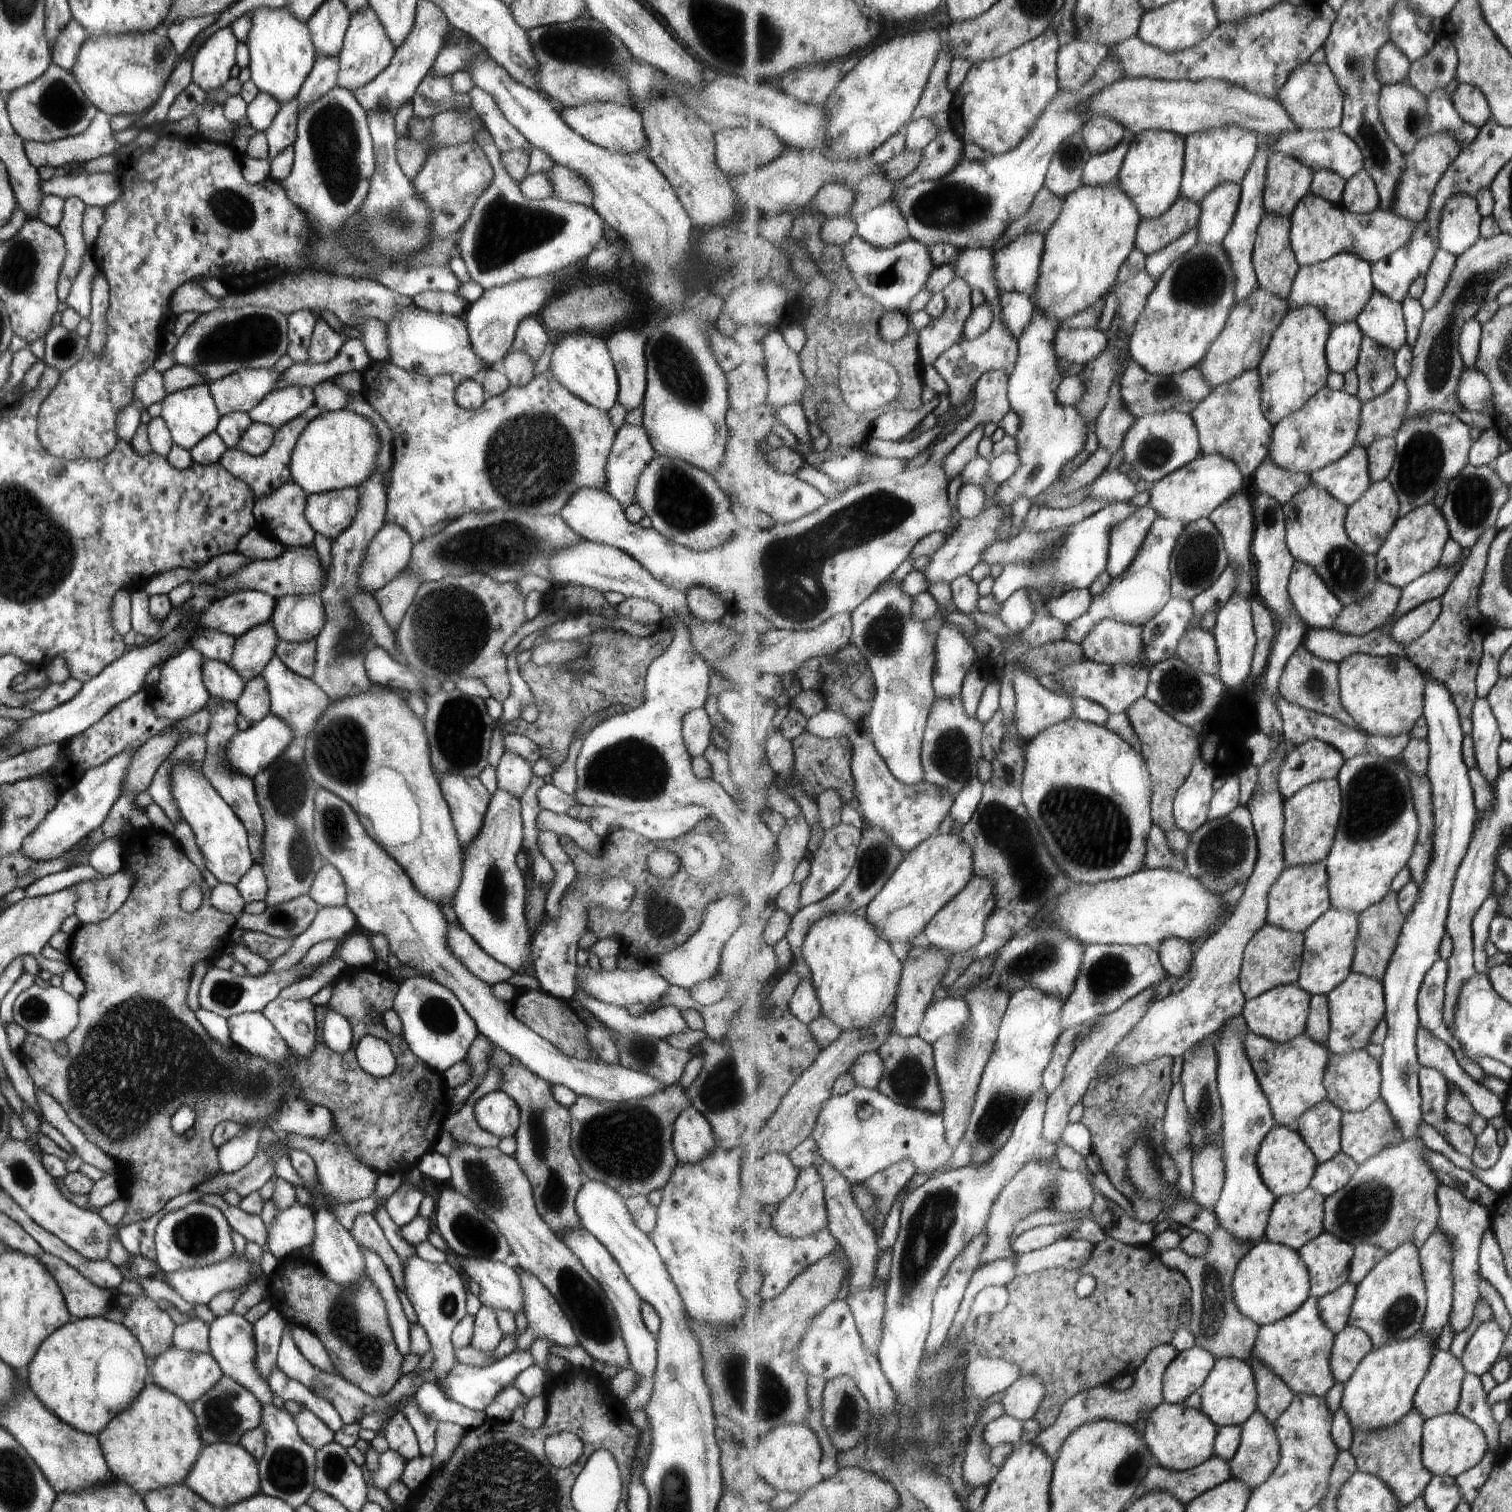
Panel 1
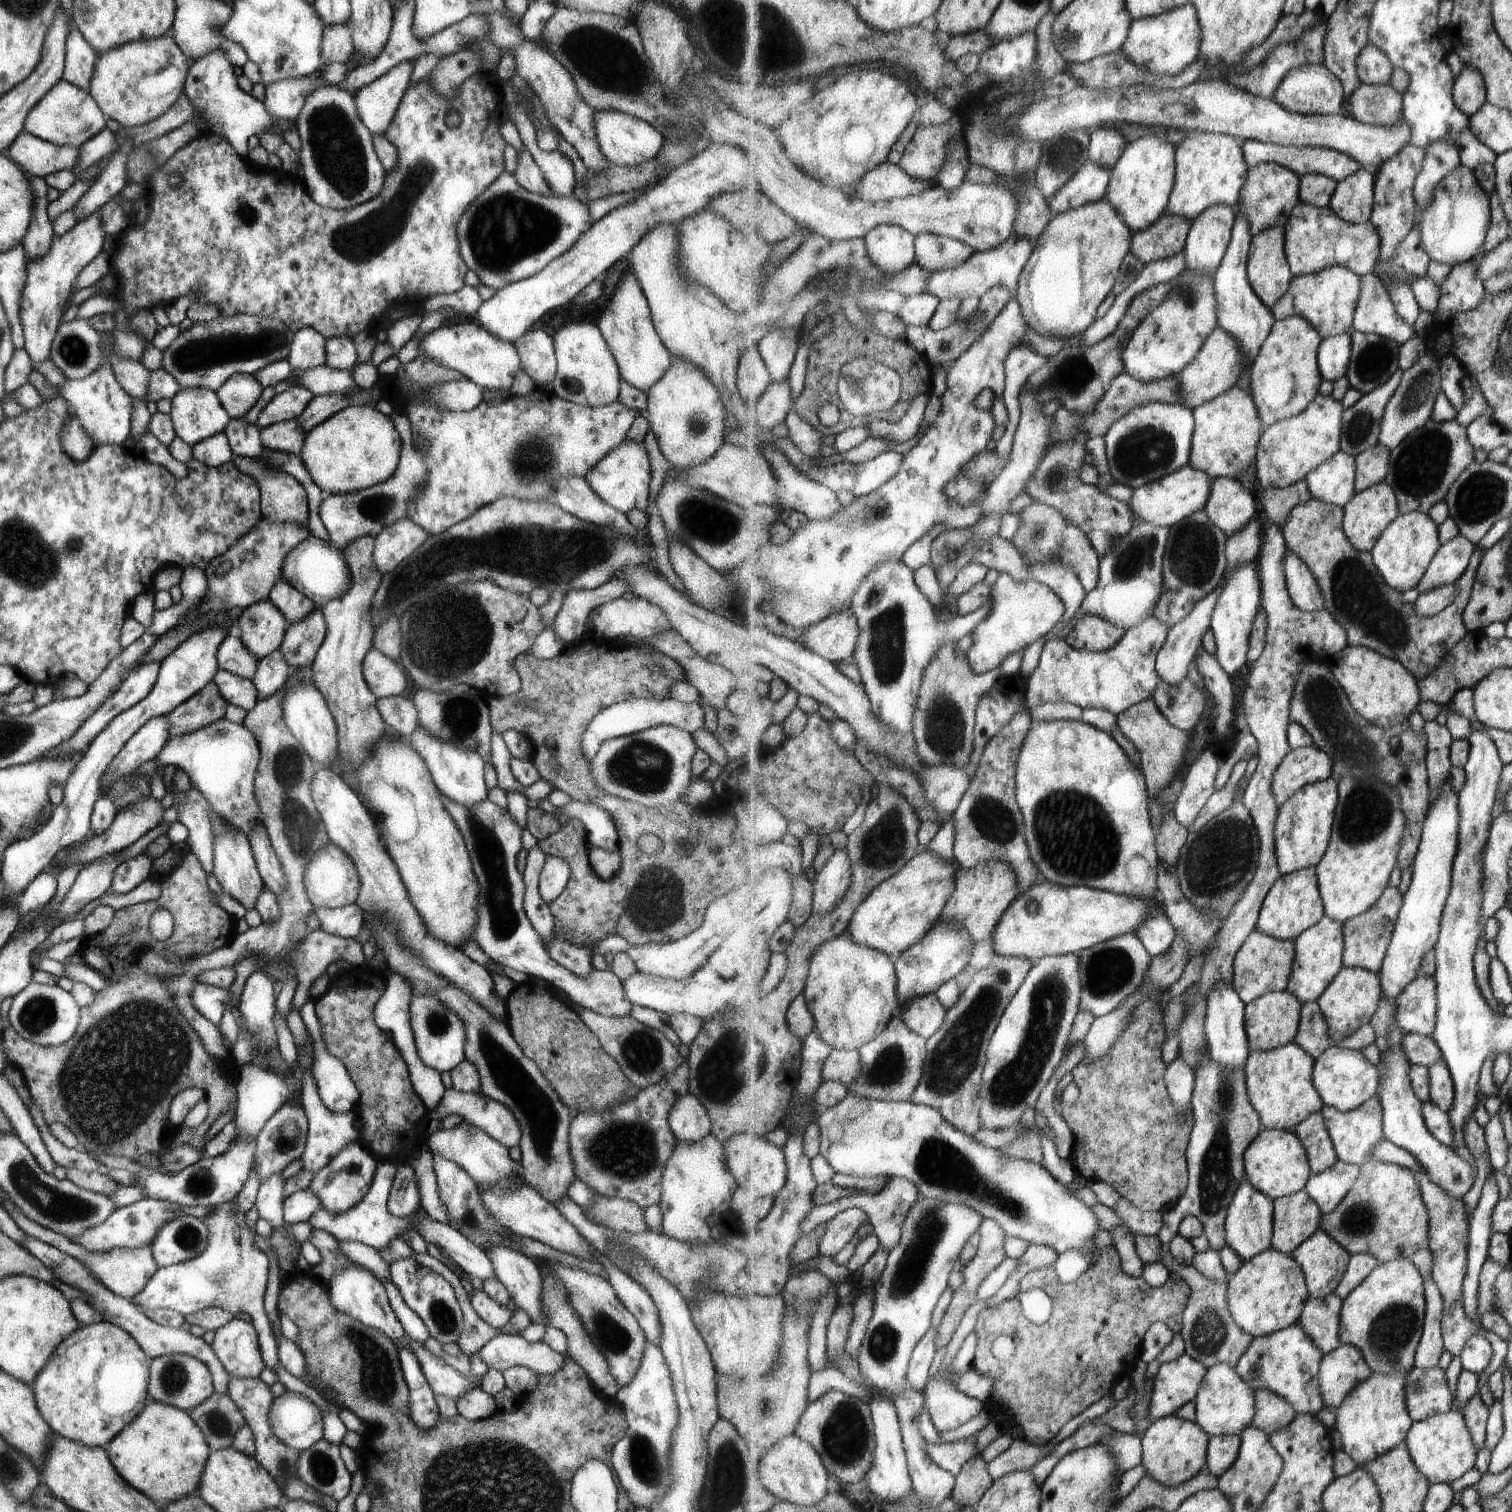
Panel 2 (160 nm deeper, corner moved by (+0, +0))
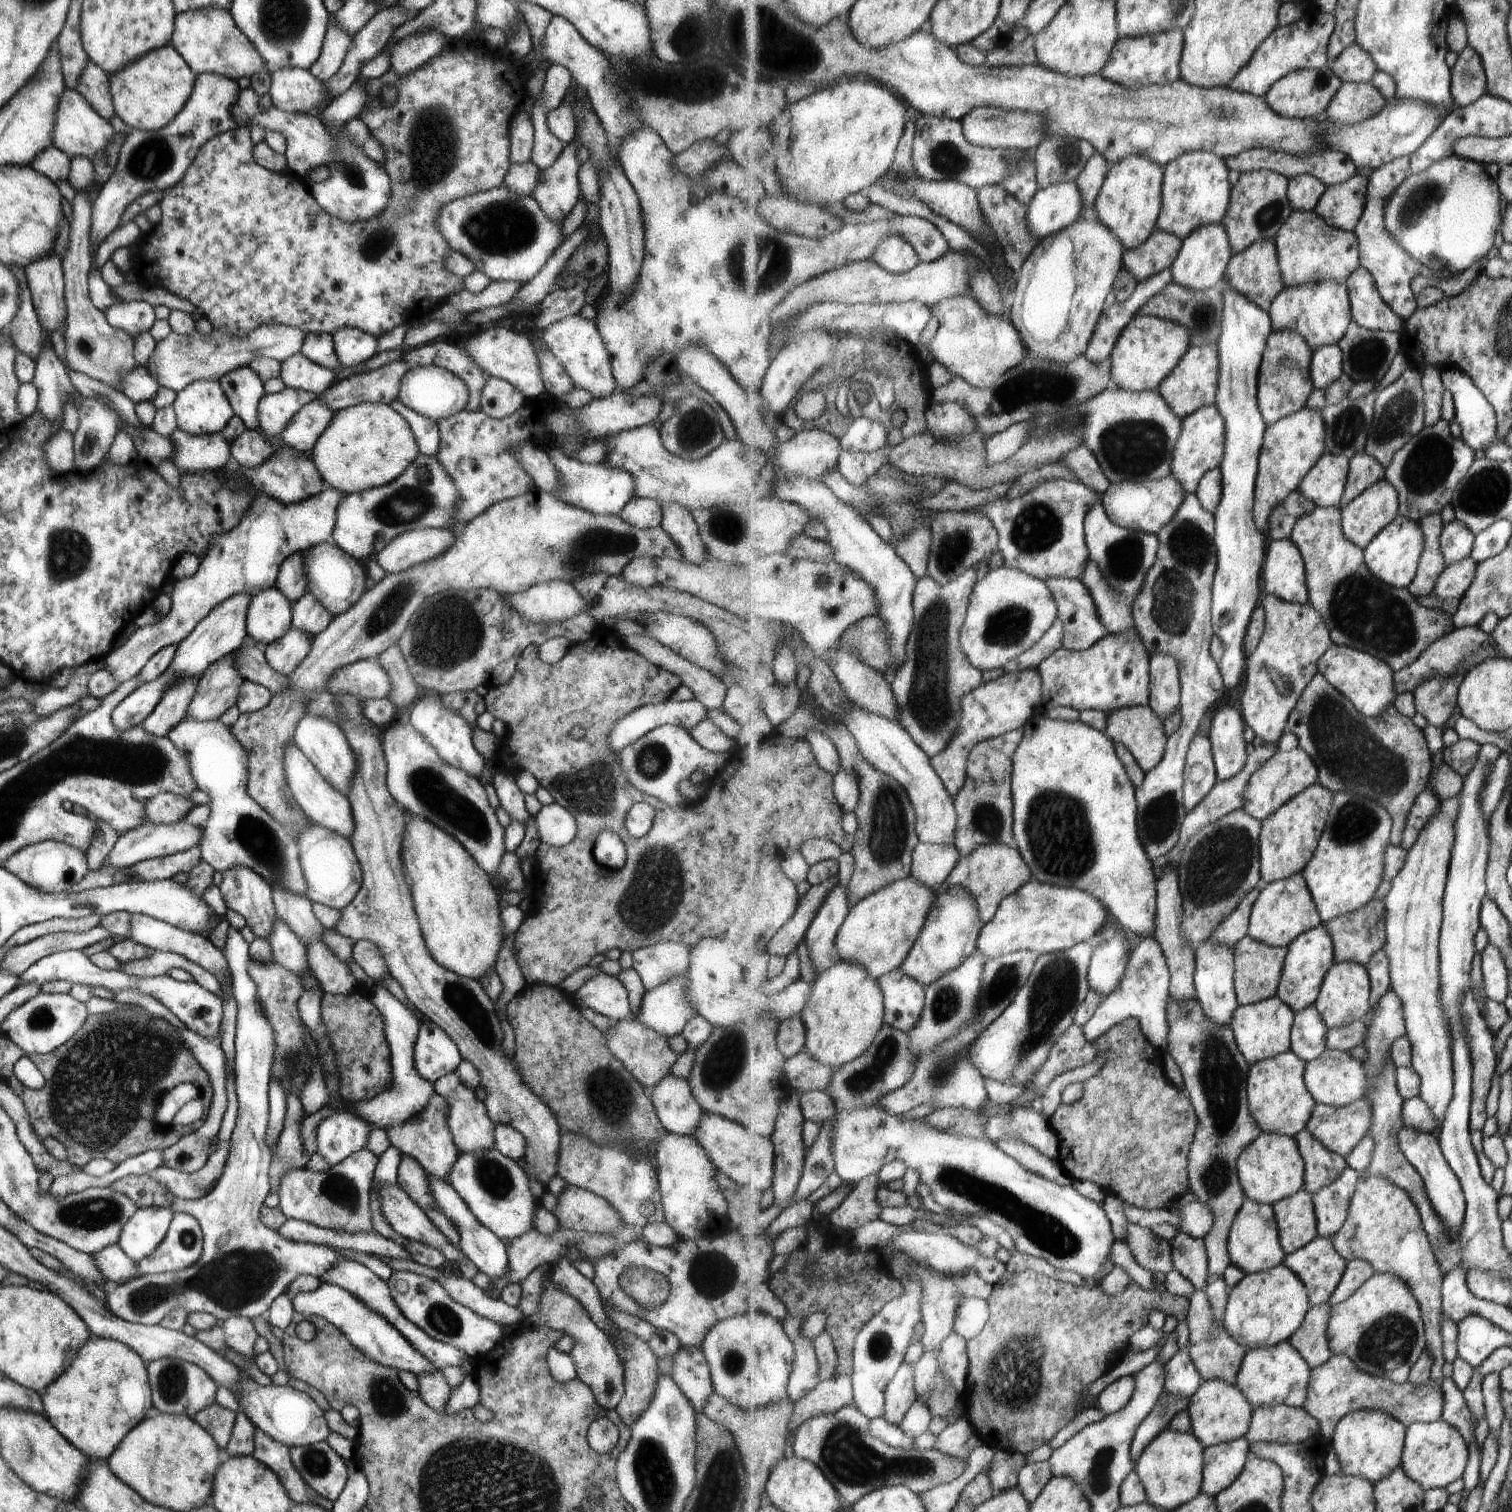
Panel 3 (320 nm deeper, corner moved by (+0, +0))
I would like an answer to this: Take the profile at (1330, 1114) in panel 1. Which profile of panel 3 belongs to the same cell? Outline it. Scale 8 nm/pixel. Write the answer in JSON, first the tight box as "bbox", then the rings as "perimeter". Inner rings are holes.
{"bbox":[1295,1128,1348,1195],"perimeter":[[[1307,1128],[1295,1137],[1304,1158],[1304,1189],[1309,1194],[1314,1195],[1326,1186],[1331,1186],[1348,1168],[1345,1157],[1323,1146]]]}

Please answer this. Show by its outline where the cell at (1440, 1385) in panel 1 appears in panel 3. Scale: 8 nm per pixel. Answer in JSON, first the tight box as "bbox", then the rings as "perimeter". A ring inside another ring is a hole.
{"bbox":[1304,1354,1444,1440],"perimeter":[[[1334,1354],[1329,1362],[1312,1370],[1304,1409],[1319,1421],[1322,1435],[1331,1440],[1337,1425],[1357,1411],[1374,1409],[1383,1411],[1406,1427],[1413,1423],[1432,1423],[1442,1419],[1444,1413],[1444,1392],[1436,1381],[1429,1380],[1422,1387],[1409,1381],[1394,1383],[1386,1378],[1376,1377],[1362,1371],[1353,1359],[1345,1355]]]}

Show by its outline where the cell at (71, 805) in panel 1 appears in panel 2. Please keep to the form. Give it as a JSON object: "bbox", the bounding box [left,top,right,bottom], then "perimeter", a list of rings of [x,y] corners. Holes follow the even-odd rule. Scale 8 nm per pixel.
{"bbox":[97,714,169,796],"perimeter":[[[167,714],[154,716],[140,726],[105,767],[97,796],[104,796],[104,786],[113,779],[128,775],[142,762],[154,758],[169,737],[169,729]]]}

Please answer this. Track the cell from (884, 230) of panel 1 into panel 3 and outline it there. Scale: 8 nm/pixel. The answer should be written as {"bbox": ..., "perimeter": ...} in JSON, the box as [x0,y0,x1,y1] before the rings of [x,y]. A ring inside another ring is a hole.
{"bbox":[873,235,921,275],"perimeter":[[[897,235],[887,237],[880,244],[873,260],[894,275],[912,271],[921,262],[916,248]]]}

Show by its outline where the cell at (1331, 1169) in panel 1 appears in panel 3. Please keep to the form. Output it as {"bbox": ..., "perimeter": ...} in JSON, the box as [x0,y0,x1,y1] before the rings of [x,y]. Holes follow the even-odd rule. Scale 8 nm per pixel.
{"bbox":[1312,1166,1360,1240],"perimeter":[[[1348,1166],[1331,1186],[1326,1186],[1312,1195],[1316,1206],[1319,1237],[1332,1240],[1344,1228],[1359,1181],[1360,1173]]]}

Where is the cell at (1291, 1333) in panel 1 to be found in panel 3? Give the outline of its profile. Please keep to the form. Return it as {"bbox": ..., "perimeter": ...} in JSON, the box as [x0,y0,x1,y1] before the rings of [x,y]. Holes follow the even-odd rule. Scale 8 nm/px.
{"bbox":[1235,1342,1312,1410],"perimeter":[[[1289,1342],[1276,1347],[1249,1349],[1242,1362],[1235,1386],[1248,1398],[1254,1410],[1262,1406],[1291,1405],[1303,1407],[1307,1400],[1312,1368],[1301,1353]]]}

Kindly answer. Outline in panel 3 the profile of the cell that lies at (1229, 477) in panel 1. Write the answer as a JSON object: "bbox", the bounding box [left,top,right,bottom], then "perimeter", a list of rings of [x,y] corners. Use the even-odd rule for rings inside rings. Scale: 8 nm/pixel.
{"bbox":[1102,476,1187,535],"perimeter":[[[1173,476],[1164,479],[1143,481],[1140,483],[1123,481],[1111,483],[1102,495],[1102,505],[1107,516],[1115,525],[1124,529],[1141,531],[1150,535],[1158,535],[1176,516],[1187,492]]]}

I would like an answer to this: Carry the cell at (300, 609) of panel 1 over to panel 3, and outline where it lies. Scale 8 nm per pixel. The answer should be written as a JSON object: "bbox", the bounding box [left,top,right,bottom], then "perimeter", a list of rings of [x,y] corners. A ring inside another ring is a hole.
{"bbox":[274,551,307,602],"perimeter":[[[301,551],[292,552],[280,564],[274,585],[281,594],[293,602],[306,591],[307,577],[304,573],[304,554]]]}

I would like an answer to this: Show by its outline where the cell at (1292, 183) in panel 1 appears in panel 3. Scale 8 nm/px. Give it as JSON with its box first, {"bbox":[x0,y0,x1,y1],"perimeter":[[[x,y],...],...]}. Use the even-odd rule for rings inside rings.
{"bbox":[1221,170,1294,254],"perimeter":[[[1260,170],[1242,173],[1232,188],[1228,213],[1221,222],[1227,231],[1234,254],[1247,250],[1257,241],[1273,241],[1289,220],[1294,208],[1289,202],[1290,179],[1275,171]]]}

